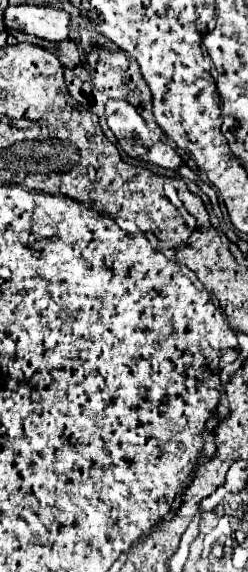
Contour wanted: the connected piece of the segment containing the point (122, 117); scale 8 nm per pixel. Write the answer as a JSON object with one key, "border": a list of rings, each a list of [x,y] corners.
{"border":[[[110,99],[106,103],[106,119],[108,127],[118,139],[118,145],[126,151],[128,157],[158,165],[160,139],[146,127],[134,105],[128,101]]]}

